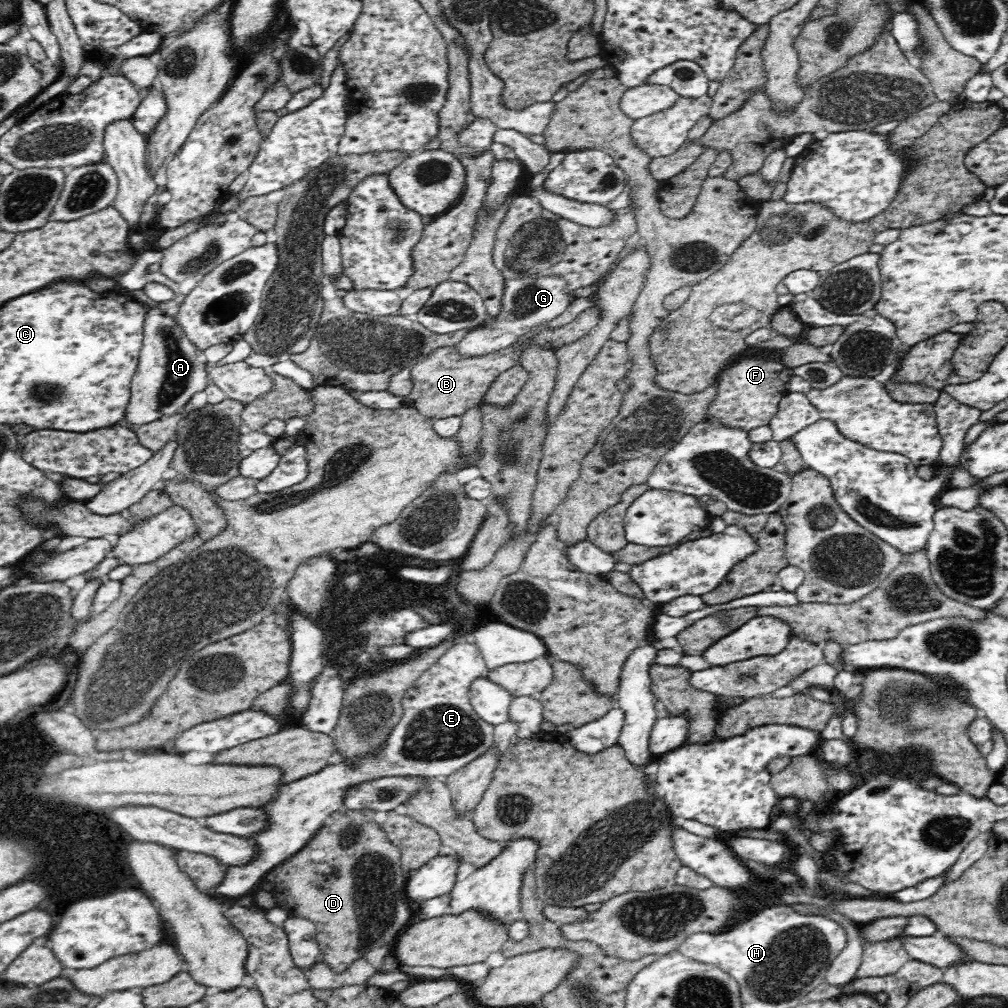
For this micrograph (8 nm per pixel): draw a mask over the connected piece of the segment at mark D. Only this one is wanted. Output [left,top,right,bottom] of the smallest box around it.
[270,810,414,973]

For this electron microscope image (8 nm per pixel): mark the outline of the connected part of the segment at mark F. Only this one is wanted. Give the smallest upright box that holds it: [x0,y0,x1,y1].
[706,348,794,433]

